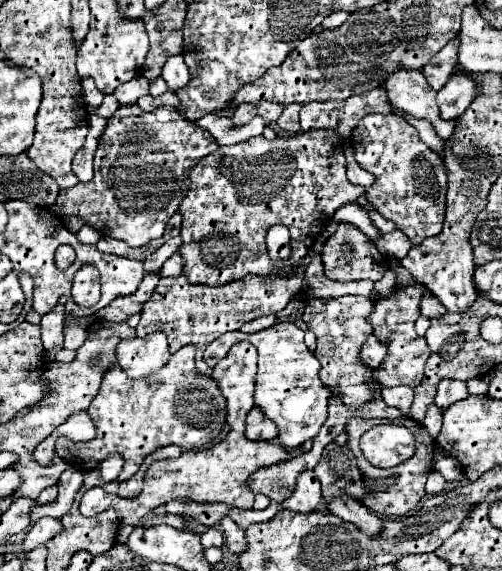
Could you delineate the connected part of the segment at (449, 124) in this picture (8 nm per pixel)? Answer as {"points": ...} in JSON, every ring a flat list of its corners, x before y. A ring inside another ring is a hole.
{"points":[[398,70,390,74,384,82,382,88,388,92,390,104,398,110,404,110,416,118,428,118,434,124,434,130,438,138,448,140,450,134,454,132,454,120,442,120,436,100,434,100,434,90,428,86,424,74,420,70]]}

